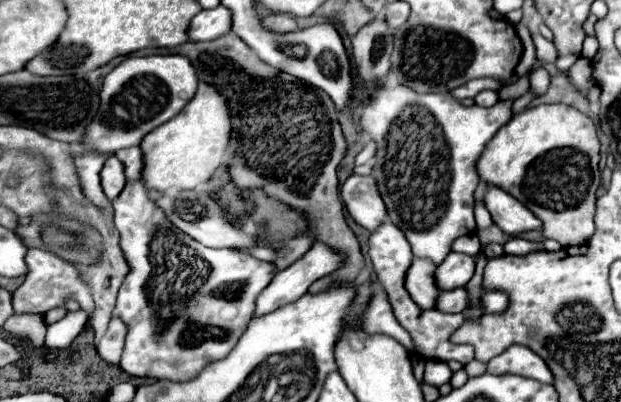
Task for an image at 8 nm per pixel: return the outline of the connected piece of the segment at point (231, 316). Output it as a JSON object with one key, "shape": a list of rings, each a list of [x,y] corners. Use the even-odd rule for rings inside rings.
{"shape":[[[125,148],[115,156],[125,166],[127,184],[123,192],[113,200],[114,224],[121,235],[120,247],[129,265],[129,273],[119,289],[115,306],[115,316],[119,316],[129,328],[119,366],[131,376],[145,376],[157,380],[189,380],[205,364],[225,358],[231,352],[233,344],[237,344],[241,332],[245,332],[251,320],[257,294],[273,278],[273,266],[269,262],[255,260],[239,250],[205,248],[193,238],[183,236],[183,232],[173,228],[165,214],[155,208],[153,202],[147,198],[147,190],[141,182],[141,150]]]}

